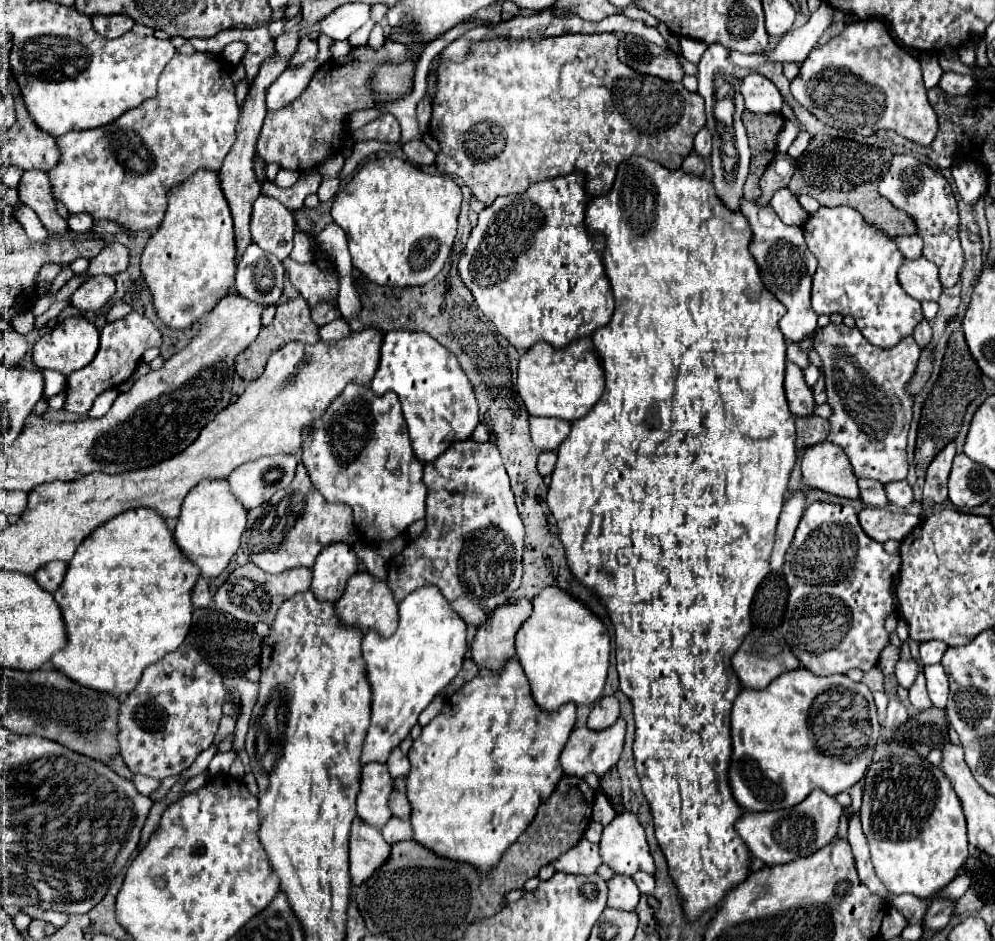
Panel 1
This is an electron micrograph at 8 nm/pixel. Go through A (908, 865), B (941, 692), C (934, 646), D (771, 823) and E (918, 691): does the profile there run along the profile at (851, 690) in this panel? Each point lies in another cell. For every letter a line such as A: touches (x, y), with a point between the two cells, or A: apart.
A: touches (866, 770)
B: apart
C: apart
D: touches (792, 806)
E: apart

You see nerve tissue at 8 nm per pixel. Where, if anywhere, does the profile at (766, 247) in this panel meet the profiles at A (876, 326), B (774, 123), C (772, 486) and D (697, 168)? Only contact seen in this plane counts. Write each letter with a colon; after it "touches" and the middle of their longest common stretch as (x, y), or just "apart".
A: touches (813, 273)
B: touches (747, 199)
C: touches (761, 276)
D: apart

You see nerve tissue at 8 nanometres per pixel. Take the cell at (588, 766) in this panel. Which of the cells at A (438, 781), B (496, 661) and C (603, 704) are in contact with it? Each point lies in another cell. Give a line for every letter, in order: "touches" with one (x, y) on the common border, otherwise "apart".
A: touches (562, 750)
B: apart
C: touches (602, 728)

